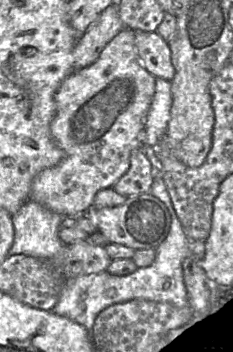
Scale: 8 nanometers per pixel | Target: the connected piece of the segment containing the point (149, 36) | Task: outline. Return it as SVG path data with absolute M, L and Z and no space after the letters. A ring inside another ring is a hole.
M135 31L135 45L138 57L145 69L156 78L171 82L175 69L171 62L168 42L156 31Z

